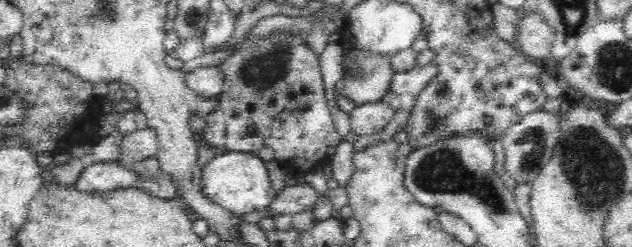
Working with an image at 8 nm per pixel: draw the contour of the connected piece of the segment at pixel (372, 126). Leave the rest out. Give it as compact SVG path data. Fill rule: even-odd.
M379 100L355 106L349 115L353 136L369 136L381 133L394 112L387 100Z

